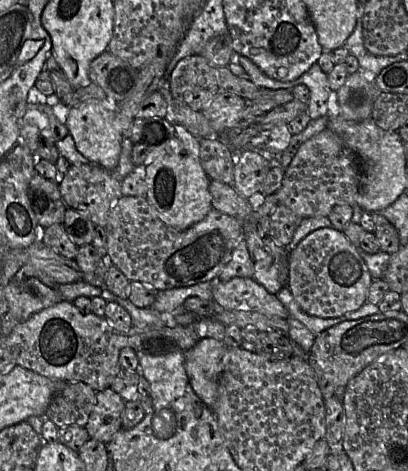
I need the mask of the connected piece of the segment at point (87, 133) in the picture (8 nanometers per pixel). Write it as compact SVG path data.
M89 99L65 111L65 124L77 150L90 161L107 171L113 171L119 162L122 138L114 126L115 108L107 100Z

